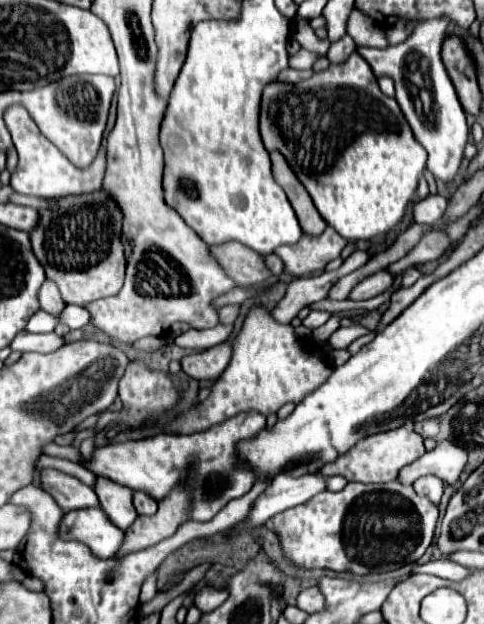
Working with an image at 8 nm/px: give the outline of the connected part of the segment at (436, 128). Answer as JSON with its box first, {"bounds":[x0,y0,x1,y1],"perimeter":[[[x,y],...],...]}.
{"bounds":[358,19,468,183],"perimeter":[[[428,19],[416,25],[414,33],[400,45],[386,47],[386,49],[372,49],[372,47],[358,47],[358,53],[370,63],[376,77],[388,75],[396,83],[396,101],[412,127],[412,133],[420,145],[428,151],[428,169],[430,173],[450,183],[454,181],[460,163],[464,159],[464,149],[468,143],[468,125],[462,105],[456,97],[452,81],[444,71],[440,59],[440,47],[444,41],[444,33],[448,29],[448,19]]]}

